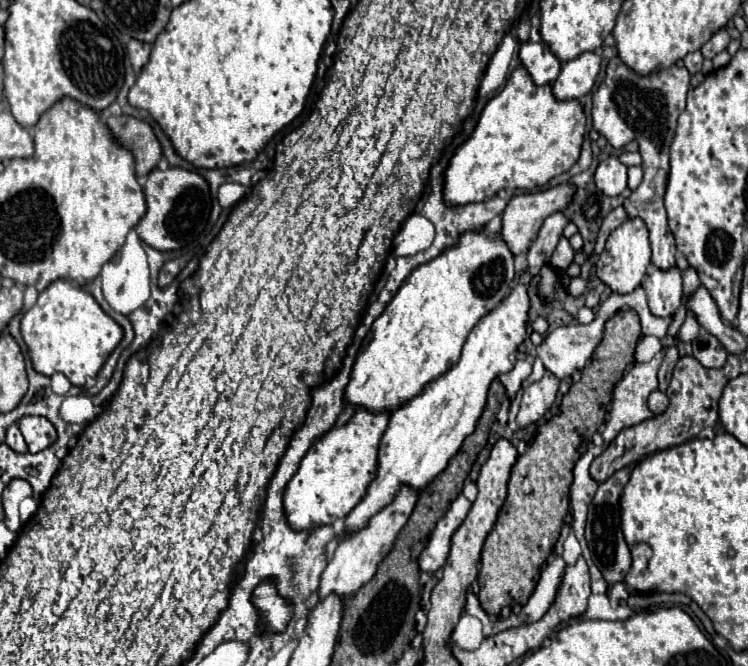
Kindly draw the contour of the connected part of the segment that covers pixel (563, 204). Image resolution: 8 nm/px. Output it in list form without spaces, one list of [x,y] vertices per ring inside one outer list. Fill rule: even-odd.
[[[566,182],[566,184],[558,184],[558,186],[542,190],[542,192],[514,196],[508,202],[508,206],[504,210],[504,218],[502,218],[502,238],[510,246],[510,250],[512,250],[514,256],[518,256],[520,252],[526,252],[532,246],[532,242],[538,236],[540,224],[544,224],[544,220],[548,216],[552,216],[552,212],[564,212],[568,208],[574,192],[576,192],[576,186]]]

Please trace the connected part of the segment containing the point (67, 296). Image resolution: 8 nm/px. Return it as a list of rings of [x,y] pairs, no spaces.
[[[56,280],[46,290],[40,292],[36,304],[22,316],[20,326],[24,344],[28,348],[28,356],[36,372],[44,376],[52,374],[64,374],[74,386],[84,386],[88,378],[96,378],[102,364],[110,356],[110,352],[116,348],[116,344],[122,340],[122,328],[98,306],[98,302],[88,294],[84,288],[80,288],[74,282],[68,280]]]

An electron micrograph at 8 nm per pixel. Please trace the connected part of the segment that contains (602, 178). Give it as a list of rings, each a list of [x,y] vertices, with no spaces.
[[[610,156],[598,164],[594,182],[606,196],[618,196],[626,188],[626,166],[616,156]]]

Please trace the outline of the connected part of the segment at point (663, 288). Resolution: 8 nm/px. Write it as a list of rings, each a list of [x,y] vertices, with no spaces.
[[[678,268],[668,272],[654,270],[646,282],[644,290],[648,294],[648,306],[654,316],[674,316],[682,304],[682,276]]]

